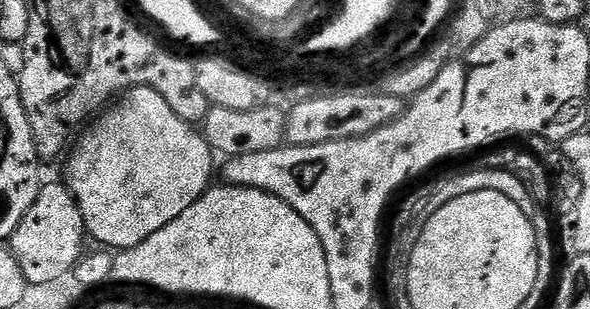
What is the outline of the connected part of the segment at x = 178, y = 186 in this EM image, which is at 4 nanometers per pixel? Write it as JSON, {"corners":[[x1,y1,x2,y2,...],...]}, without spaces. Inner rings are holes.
{"corners":[[150,86,127,89,90,127,82,138,77,138,78,146,69,150,70,162,66,165,64,184,80,207,87,234,98,239,107,250,121,251,144,243,144,239,168,227,176,215,188,211,188,207,211,188,210,176,216,173,216,157,210,144,191,122,180,119]]}

